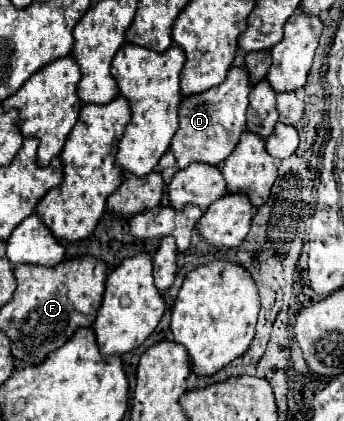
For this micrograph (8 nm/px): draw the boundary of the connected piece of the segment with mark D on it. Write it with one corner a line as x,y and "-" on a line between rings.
231,67
225,81
219,87
213,87
201,95
193,95
181,101
179,105
179,129
171,139
171,151
177,159
177,165
189,167
191,163
207,163
221,167
223,161
231,155
239,143
241,133
245,131
245,111
249,103
249,75
245,69

